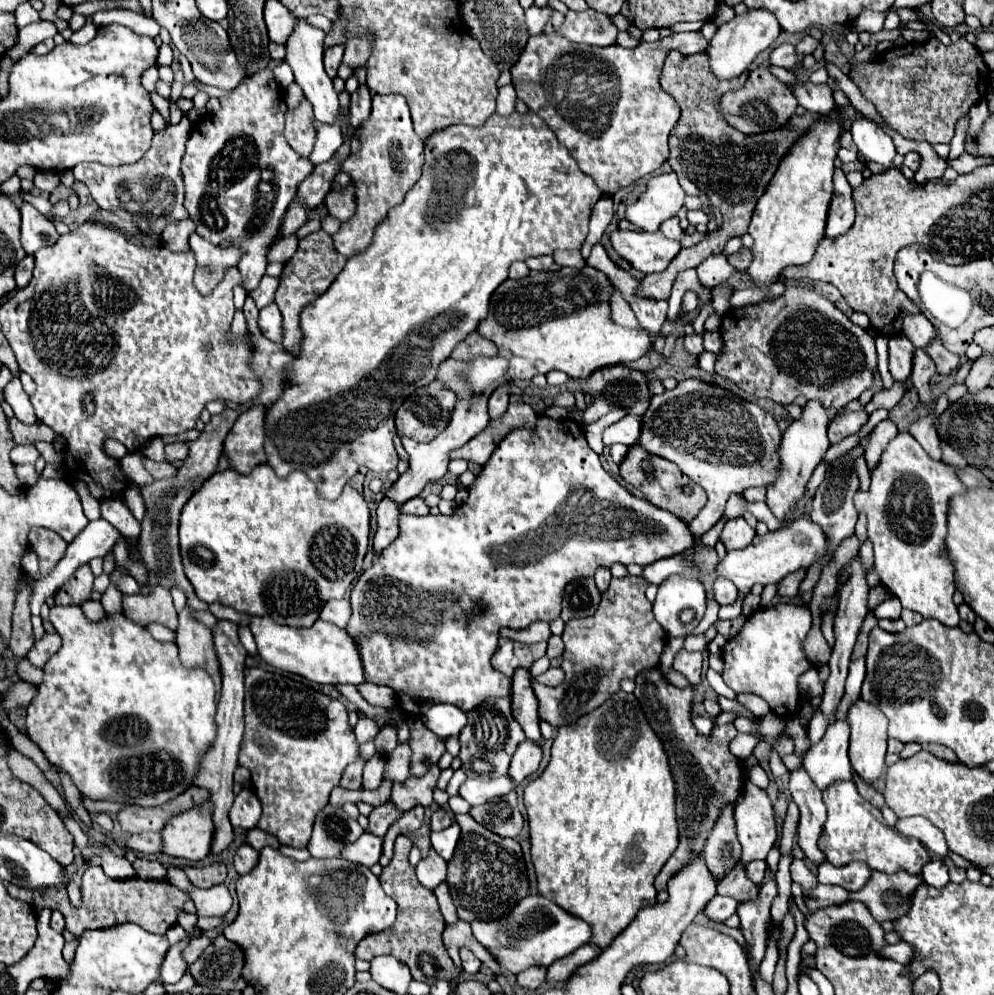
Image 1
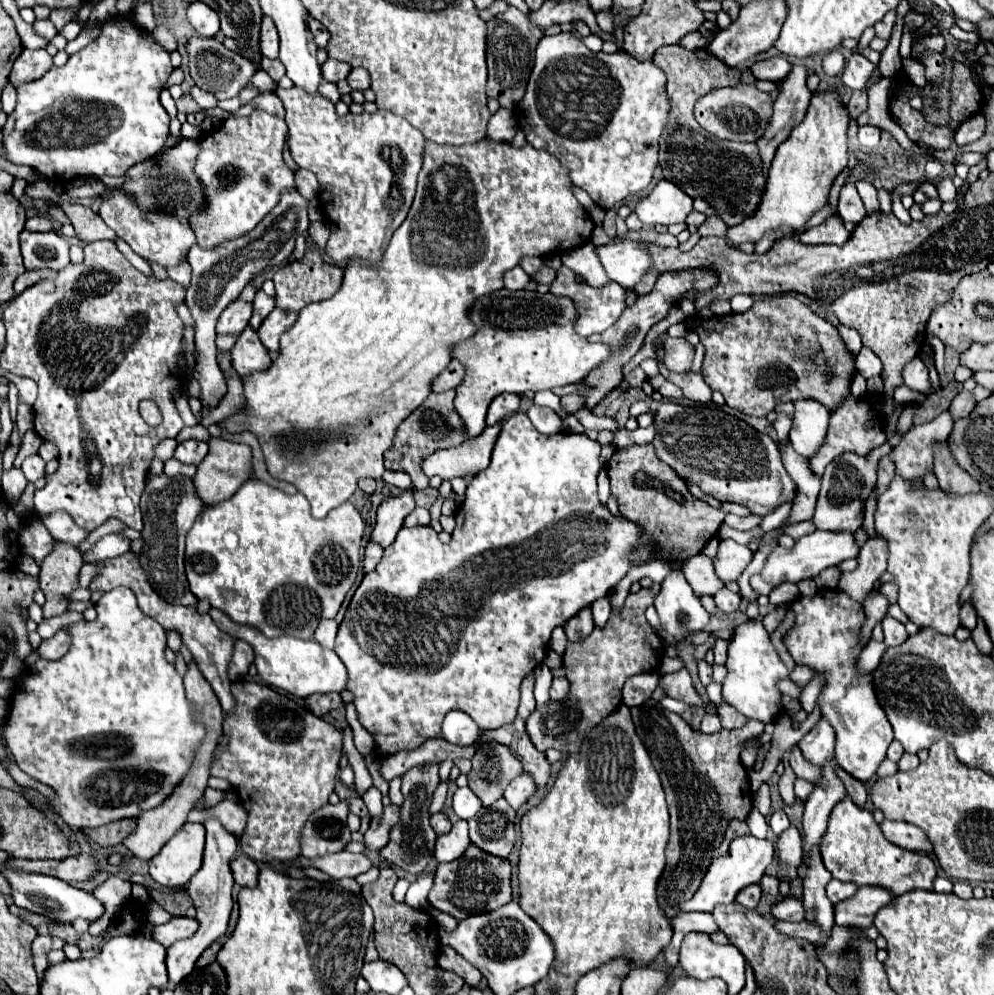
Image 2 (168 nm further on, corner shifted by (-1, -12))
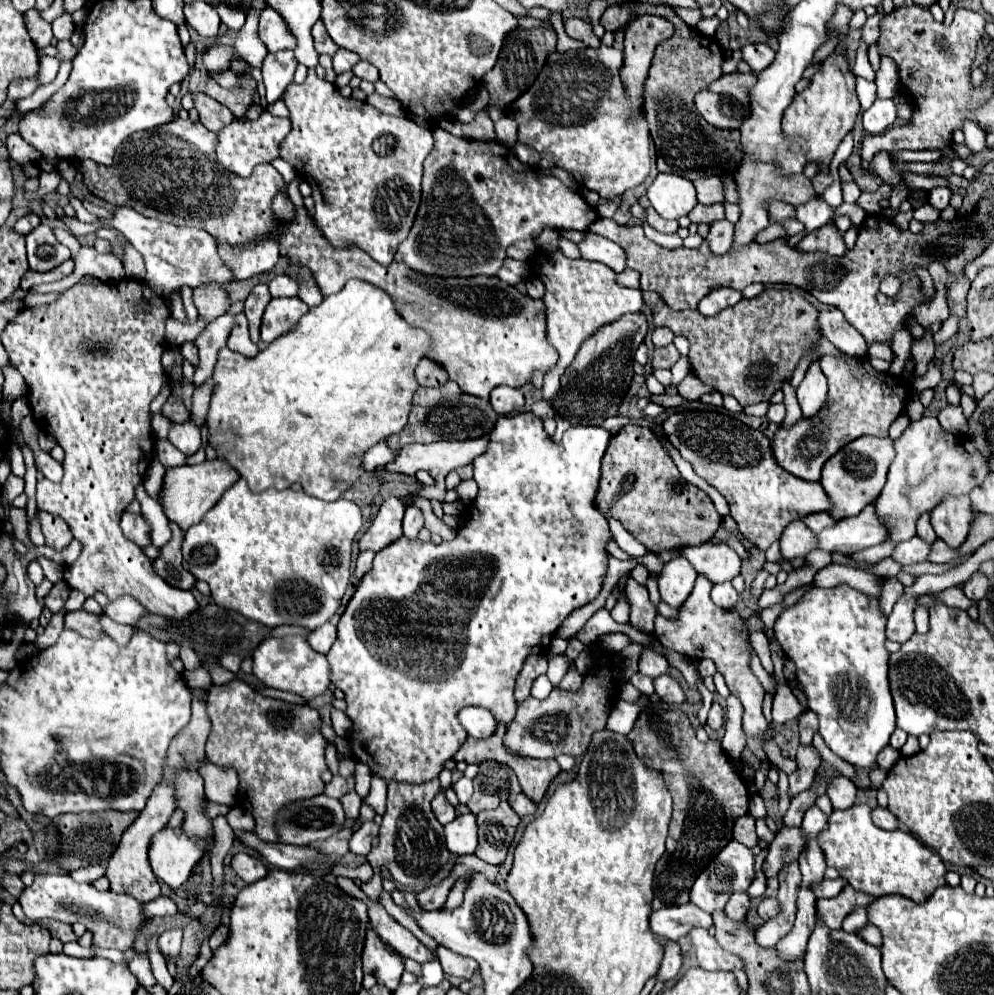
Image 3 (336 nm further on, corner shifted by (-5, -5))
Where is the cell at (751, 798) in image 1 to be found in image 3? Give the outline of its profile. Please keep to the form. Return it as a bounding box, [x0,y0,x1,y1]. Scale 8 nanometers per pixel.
[690,840,756,912]

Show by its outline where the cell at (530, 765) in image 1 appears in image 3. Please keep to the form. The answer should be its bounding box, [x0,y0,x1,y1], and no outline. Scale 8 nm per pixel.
[508,792,536,816]

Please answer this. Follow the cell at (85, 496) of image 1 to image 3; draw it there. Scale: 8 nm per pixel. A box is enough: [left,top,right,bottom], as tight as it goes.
[136,484,170,548]

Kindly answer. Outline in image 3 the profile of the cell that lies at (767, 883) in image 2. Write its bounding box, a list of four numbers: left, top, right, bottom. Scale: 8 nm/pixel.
[762,826,802,878]

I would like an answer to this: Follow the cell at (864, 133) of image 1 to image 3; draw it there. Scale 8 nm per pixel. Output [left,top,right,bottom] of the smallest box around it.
[862,98,896,134]

